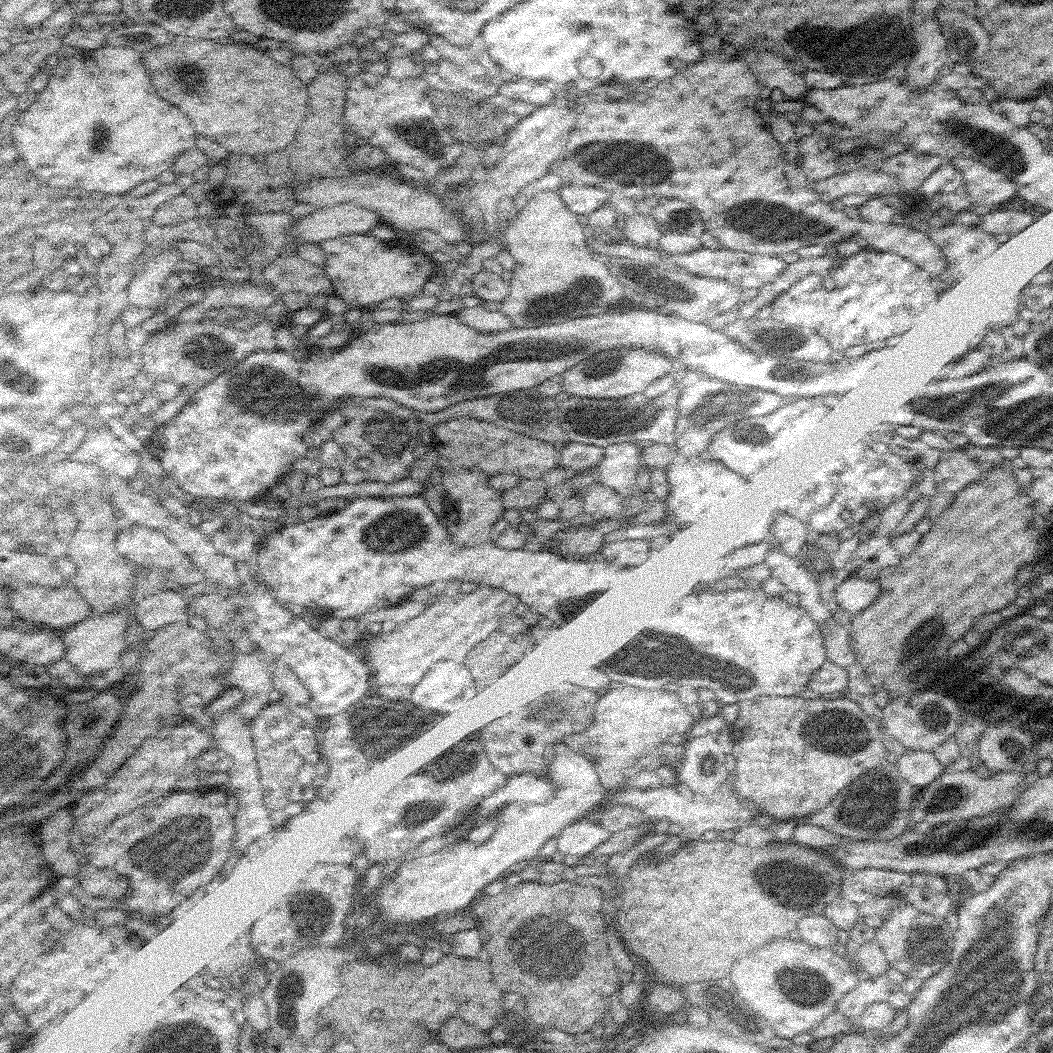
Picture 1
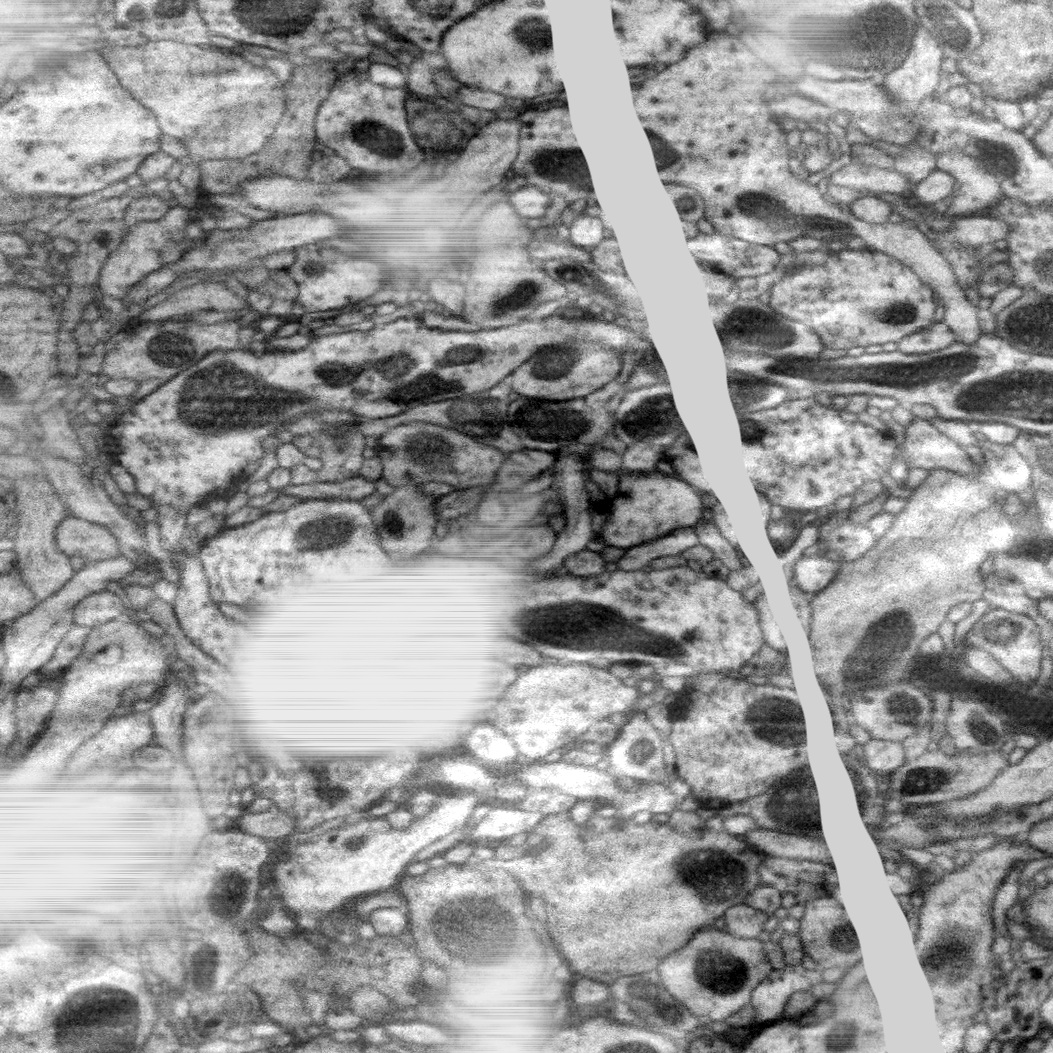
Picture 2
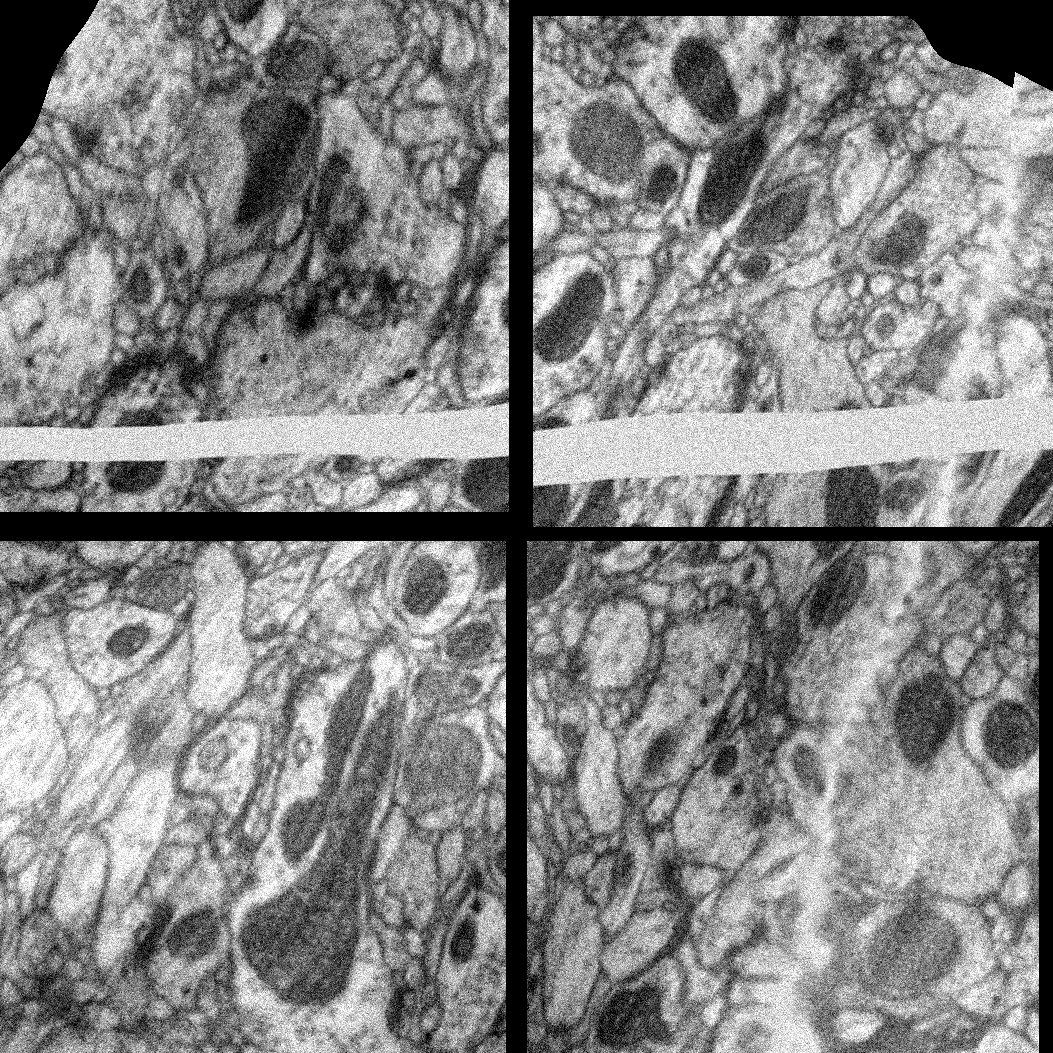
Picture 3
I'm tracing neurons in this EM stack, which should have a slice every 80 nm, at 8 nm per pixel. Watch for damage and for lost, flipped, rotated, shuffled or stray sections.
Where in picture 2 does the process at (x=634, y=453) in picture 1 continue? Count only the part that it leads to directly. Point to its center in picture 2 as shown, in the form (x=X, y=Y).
(x=572, y=473)

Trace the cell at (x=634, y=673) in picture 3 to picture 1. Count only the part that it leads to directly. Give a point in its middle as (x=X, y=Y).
(x=703, y=490)

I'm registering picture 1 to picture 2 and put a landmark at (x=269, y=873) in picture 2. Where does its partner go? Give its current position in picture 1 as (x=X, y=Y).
(x=351, y=901)

